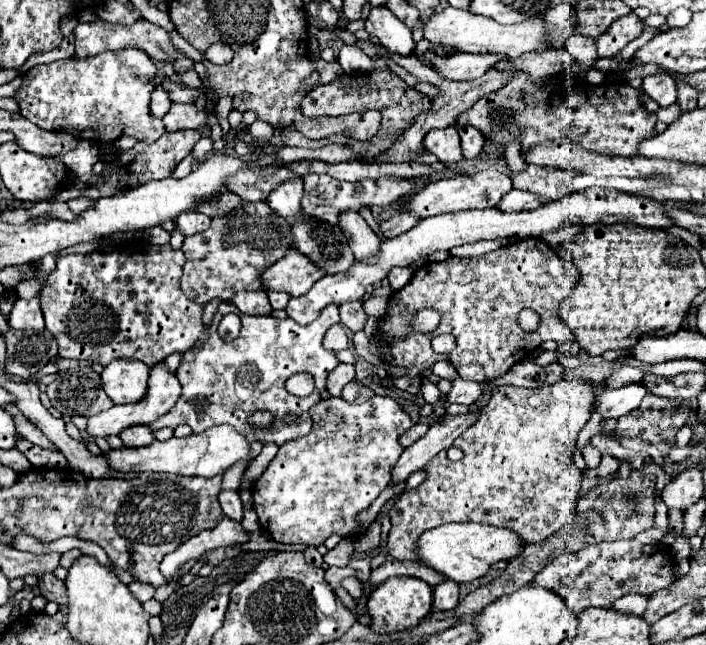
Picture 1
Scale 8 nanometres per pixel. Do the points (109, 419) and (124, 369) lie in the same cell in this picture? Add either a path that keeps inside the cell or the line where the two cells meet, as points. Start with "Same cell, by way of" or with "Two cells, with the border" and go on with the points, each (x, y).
Two cells, with the border (115, 405), (135, 404), (136, 402), (140, 402), (140, 400), (142, 400), (142, 398), (146, 396), (146, 392), (148, 392), (148, 378), (151, 369)

